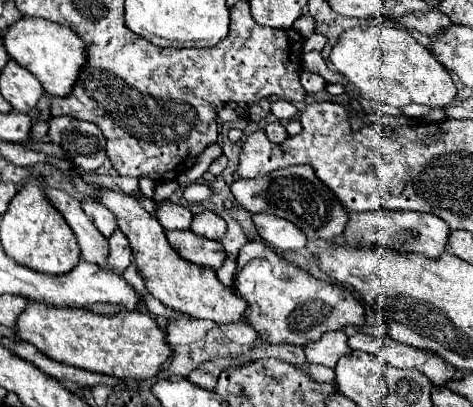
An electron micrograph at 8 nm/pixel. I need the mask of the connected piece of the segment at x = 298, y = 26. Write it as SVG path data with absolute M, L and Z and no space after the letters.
M301 18L301 20L297 20L297 22L293 24L293 28L295 28L297 32L301 32L303 38L307 38L309 34L315 32L315 22L313 22L313 18Z

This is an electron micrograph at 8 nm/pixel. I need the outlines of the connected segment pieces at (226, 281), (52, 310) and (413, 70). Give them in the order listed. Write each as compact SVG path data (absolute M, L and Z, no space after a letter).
M227 258L227 260L225 260L225 264L215 272L215 274L217 274L217 280L219 280L223 286L227 286L227 288L229 288L229 286L233 284L235 268L237 268L235 260L233 260L233 258Z
M29 302L23 314L17 318L17 328L23 340L57 362L123 380L141 382L157 376L173 354L165 342L165 332L159 328L155 318L137 310L101 316L81 308L57 308Z
M385 24L351 28L343 32L329 58L337 72L341 72L363 96L395 108L403 108L413 102L441 108L449 106L457 94L445 66L407 30L401 28L387 28Z

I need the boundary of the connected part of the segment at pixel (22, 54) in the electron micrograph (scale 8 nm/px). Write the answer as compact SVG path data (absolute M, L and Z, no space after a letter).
M23 16L21 20L17 20L11 28L3 32L3 46L19 66L37 76L45 92L51 96L69 94L79 76L79 68L85 64L83 40L71 28L59 26L45 18Z

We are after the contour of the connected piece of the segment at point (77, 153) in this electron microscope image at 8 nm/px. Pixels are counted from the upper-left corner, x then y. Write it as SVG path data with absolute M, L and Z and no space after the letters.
M69 116L49 118L49 140L59 144L73 164L85 172L97 170L105 162L105 138L91 122Z

